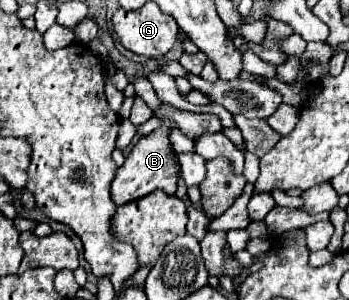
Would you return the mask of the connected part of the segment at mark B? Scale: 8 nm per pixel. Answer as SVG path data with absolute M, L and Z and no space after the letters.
M159 126L157 130L153 130L151 134L143 136L133 150L129 152L129 156L125 158L125 164L117 170L115 180L111 182L111 198L113 202L125 204L129 200L137 200L143 198L147 194L151 194L153 190L163 190L167 194L175 194L177 192L177 182L179 182L179 168L177 168L177 154L171 146L171 138L169 138L171 130L167 126Z

